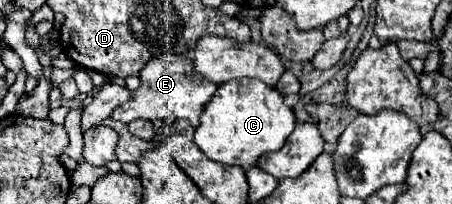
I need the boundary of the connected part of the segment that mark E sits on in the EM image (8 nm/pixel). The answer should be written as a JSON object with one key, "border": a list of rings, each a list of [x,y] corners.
{"border":[[[163,54],[163,60],[159,56],[151,58],[139,76],[141,76],[141,86],[133,92],[133,100],[119,106],[111,114],[111,118],[121,120],[121,122],[131,122],[137,118],[143,118],[143,120],[187,118],[193,126],[197,126],[205,104],[211,100],[211,94],[215,94],[215,90],[217,90],[217,86],[211,84],[209,80],[195,76],[195,70],[193,70],[189,56]]]}

